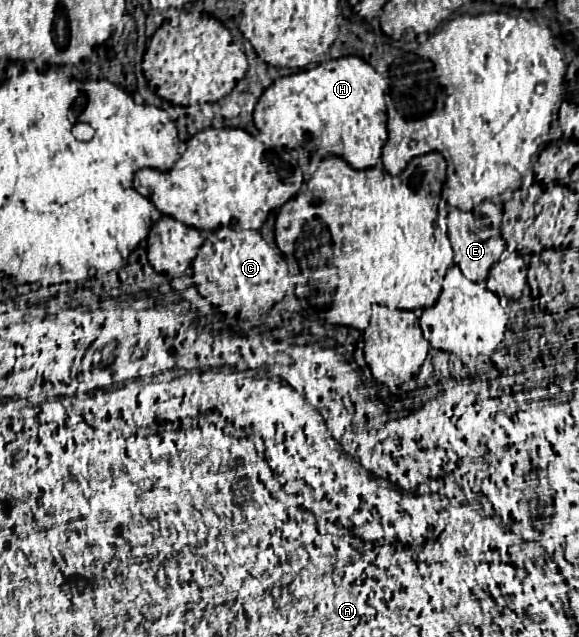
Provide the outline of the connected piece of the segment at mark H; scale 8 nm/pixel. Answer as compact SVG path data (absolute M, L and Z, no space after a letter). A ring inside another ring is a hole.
M346 55L340 59L330 59L314 69L298 71L276 79L260 97L254 111L254 127L268 135L272 147L288 147L308 155L312 167L326 157L344 157L356 169L370 169L378 163L382 147L388 141L386 127L386 107L384 107L384 83L380 73L370 67L360 55Z

